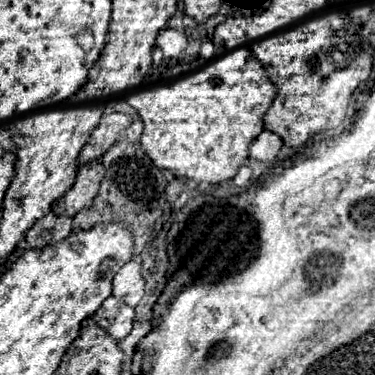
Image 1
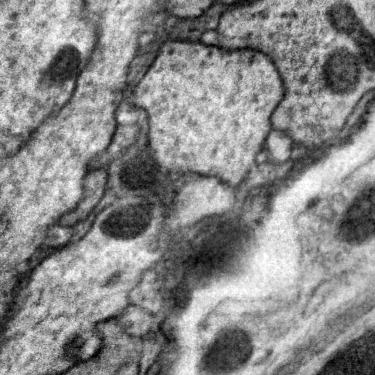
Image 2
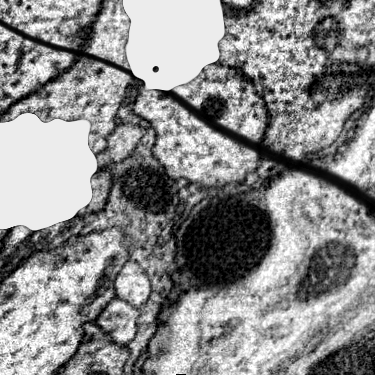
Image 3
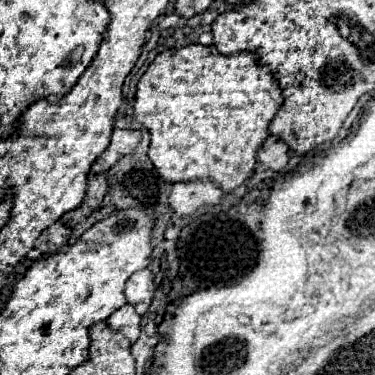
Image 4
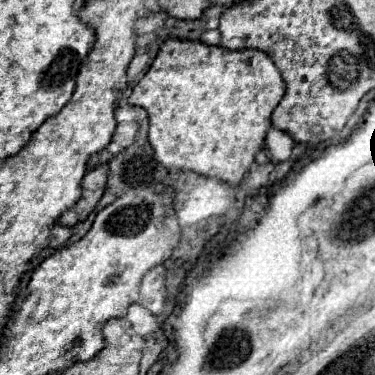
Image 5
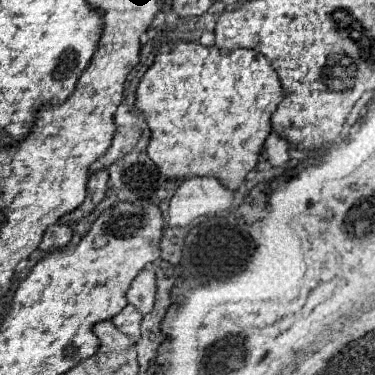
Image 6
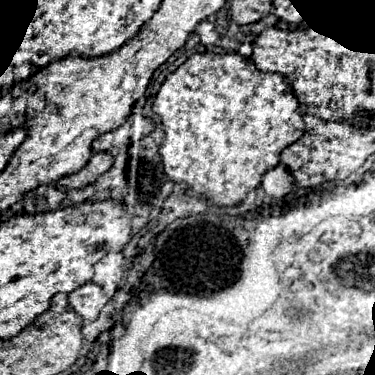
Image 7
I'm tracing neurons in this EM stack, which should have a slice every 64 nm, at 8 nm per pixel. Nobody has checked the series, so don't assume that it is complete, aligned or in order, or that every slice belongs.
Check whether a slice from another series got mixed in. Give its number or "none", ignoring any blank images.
none

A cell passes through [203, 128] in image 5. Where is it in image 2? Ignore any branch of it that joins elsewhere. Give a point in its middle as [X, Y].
[209, 109]

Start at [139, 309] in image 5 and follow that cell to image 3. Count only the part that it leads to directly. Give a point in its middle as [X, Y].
[120, 320]

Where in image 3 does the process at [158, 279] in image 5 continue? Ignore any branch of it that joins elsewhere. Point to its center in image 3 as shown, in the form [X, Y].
[132, 283]

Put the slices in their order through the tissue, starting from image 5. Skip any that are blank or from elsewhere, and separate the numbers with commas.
5, 2, 6, 4, 7, 1, 3

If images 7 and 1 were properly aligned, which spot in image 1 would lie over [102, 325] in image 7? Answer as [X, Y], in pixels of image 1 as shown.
[141, 334]

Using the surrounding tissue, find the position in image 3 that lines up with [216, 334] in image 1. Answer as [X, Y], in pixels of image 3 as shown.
[222, 338]

